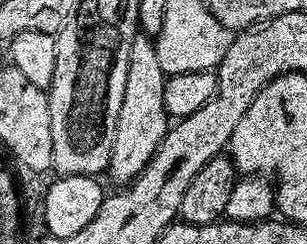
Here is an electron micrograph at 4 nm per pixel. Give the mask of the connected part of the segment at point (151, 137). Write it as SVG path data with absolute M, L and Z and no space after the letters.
M138 32L131 43L130 64L127 67L126 94L122 94L122 110L118 110L118 122L114 130L114 142L110 146L107 175L117 180L117 185L127 186L158 150L162 138L169 130L170 117L164 109L166 74L158 62L155 41Z

